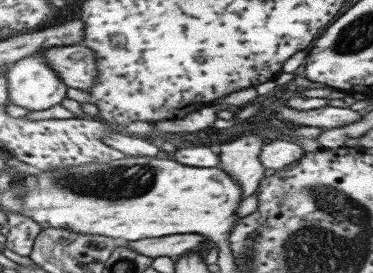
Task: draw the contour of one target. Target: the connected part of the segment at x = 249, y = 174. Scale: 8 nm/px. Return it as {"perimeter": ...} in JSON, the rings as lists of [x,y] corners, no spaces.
{"perimeter":[[[255,134],[241,136],[230,142],[219,144],[217,168],[221,168],[235,183],[239,184],[242,199],[249,197],[256,191],[259,181],[266,174],[266,169],[259,163],[259,152],[261,152],[264,144],[263,137]]]}

